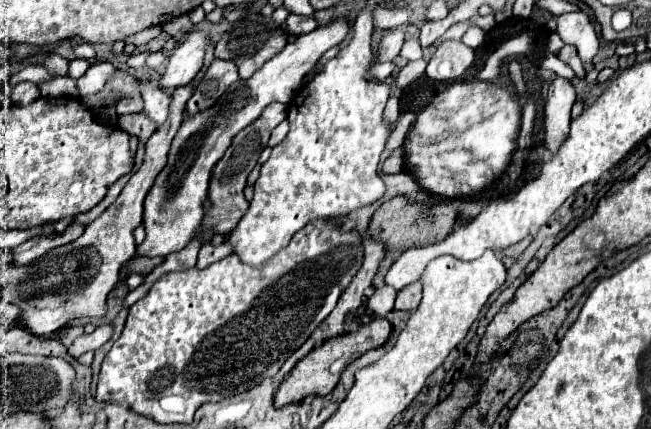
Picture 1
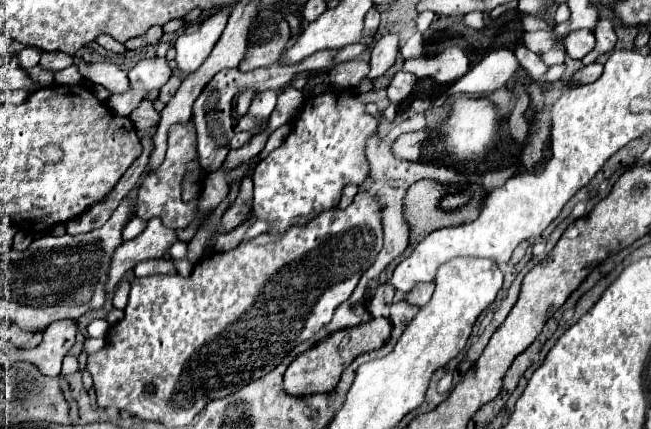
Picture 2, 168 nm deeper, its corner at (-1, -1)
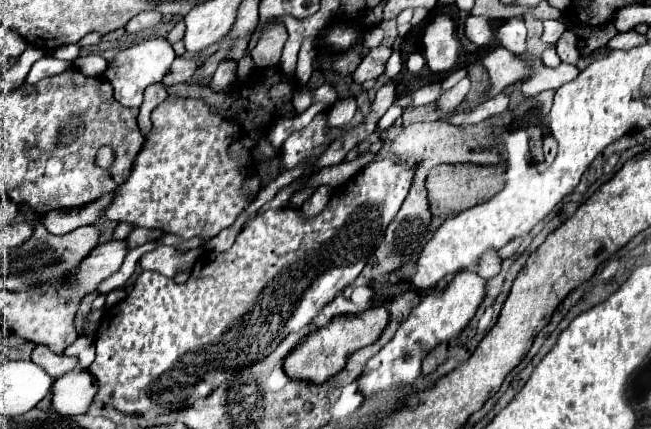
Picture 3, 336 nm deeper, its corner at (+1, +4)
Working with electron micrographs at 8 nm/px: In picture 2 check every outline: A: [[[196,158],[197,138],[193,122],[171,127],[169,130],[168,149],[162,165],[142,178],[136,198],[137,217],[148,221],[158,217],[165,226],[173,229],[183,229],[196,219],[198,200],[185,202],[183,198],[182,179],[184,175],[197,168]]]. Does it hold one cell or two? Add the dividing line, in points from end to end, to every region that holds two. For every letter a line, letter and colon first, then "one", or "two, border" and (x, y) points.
A: one

